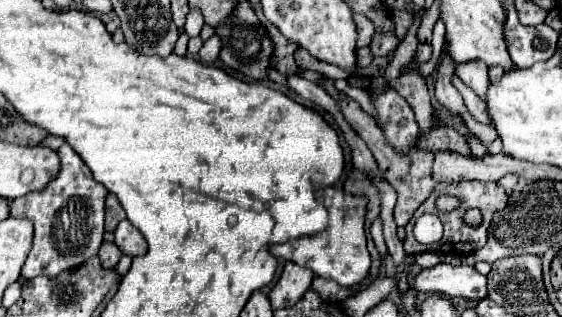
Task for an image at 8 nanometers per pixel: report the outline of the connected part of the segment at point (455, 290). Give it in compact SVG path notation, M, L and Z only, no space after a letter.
M436 264L430 270L422 270L412 284L420 292L444 294L448 298L472 298L480 300L487 296L487 278L473 266Z

